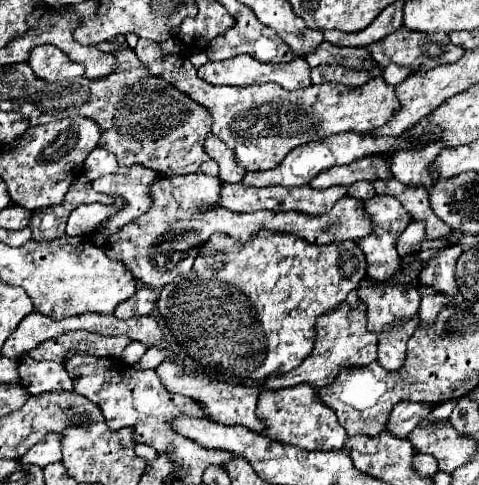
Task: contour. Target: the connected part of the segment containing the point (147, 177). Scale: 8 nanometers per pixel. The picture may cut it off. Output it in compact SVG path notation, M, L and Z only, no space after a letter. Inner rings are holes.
M133 165L133 167L121 167L117 173L95 179L93 181L95 191L101 191L101 193L107 193L113 197L121 195L127 199L127 207L121 213L107 219L103 223L103 229L99 229L97 233L111 233L127 223L131 223L143 211L147 211L147 207L151 205L149 189L157 177L161 177L157 171L147 171L147 167Z

